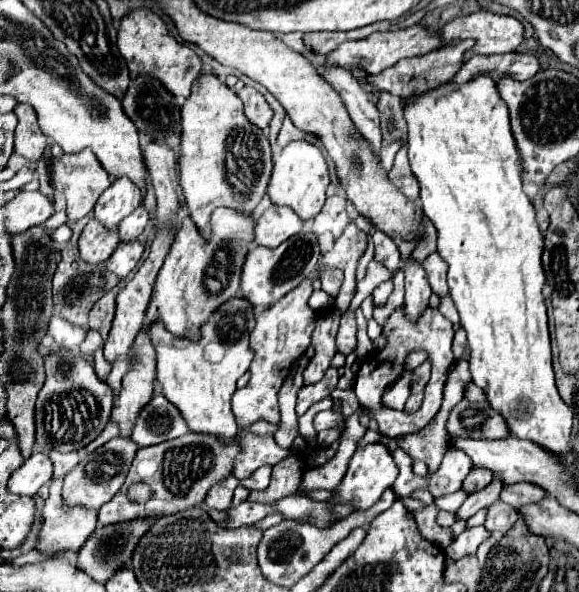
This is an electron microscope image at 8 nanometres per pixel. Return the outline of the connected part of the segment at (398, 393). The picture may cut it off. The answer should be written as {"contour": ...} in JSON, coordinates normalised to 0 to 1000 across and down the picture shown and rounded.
{"contour":[[[699,625],[699,632],[693,632],[693,639],[679,652],[672,652],[672,659],[665,659],[661,672],[665,672],[668,686],[686,689],[686,693],[693,693],[699,686],[706,659],[710,659],[710,639],[713,639],[710,628],[713,625]]]}

